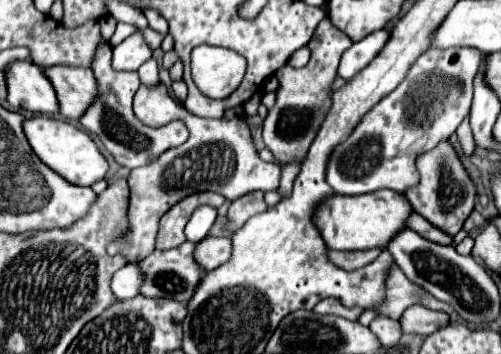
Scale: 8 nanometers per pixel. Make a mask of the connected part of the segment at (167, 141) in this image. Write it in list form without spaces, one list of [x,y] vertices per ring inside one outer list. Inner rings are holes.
[[[101,43],[97,47],[93,63],[91,63],[91,71],[97,81],[97,97],[87,107],[87,111],[81,115],[79,123],[85,125],[87,131],[95,133],[101,139],[105,149],[115,157],[115,161],[119,165],[123,165],[127,169],[147,165],[149,161],[159,157],[165,149],[177,147],[187,141],[189,133],[187,133],[185,125],[181,125],[181,121],[175,121],[173,125],[165,125],[159,129],[145,127],[143,123],[137,121],[131,103],[133,103],[133,95],[139,87],[139,75],[137,75],[137,71],[115,71],[111,67],[111,45],[109,43]]]

